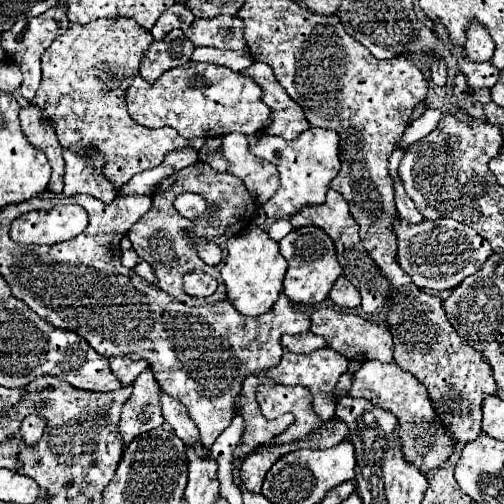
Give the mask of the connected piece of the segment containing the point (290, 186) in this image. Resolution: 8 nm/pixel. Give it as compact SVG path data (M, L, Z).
M307 128L295 140L279 140L269 134L247 136L249 150L267 162L271 162L279 172L279 188L269 202L261 204L269 218L287 218L299 212L305 204L323 204L329 182L339 172L339 134L325 128Z

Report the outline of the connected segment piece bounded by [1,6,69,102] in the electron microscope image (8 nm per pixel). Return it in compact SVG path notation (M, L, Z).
M53 6L49 8L45 14L39 14L39 16L27 16L23 20L19 20L11 30L7 30L1 38L1 44L3 44L3 50L7 52L7 56L21 68L23 72L23 84L21 84L21 94L25 100L33 100L37 88L39 88L39 82L41 82L41 64L39 64L39 58L41 54L47 50L47 46L57 38L61 36L69 26L69 18L65 14L65 6Z

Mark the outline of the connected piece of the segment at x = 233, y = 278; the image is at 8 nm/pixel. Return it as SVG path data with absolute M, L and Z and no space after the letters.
M251 226L249 230L227 240L227 260L221 270L221 278L227 288L227 298L245 316L257 316L267 312L283 288L283 276L287 262L279 252L279 242L275 242L261 226Z

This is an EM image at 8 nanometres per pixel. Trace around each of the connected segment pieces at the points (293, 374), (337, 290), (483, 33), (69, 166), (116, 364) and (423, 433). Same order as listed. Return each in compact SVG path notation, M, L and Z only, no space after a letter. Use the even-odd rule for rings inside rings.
M325 346L325 348L319 348L319 350L313 350L309 354L295 354L295 352L285 352L283 358L281 358L281 364L273 370L267 370L263 374L271 374L271 380L273 382L281 382L285 386L305 386L313 392L313 408L317 414L321 414L321 418L331 418L333 412L335 412L335 404L333 404L333 398L329 396L331 390L335 388L339 376L343 372L347 372L347 358L343 354L337 354L333 352L333 348Z
M345 276L337 278L335 286L329 292L329 298L343 308L355 308L361 304L361 294L357 294L357 288Z
M469 22L469 26L465 28L465 36L467 36L467 42L465 42L465 52L471 60L489 60L495 52L495 42L489 38L489 32L485 30L485 26L477 24L477 22Z
M63 150L65 158L65 188L63 196L75 196L75 194L89 194L103 202L115 200L115 190L111 182L105 182L101 178L101 158L97 154L93 156L93 150L89 154L73 154L71 150Z
M109 358L111 360L111 372L119 378L119 382L123 386L131 384L147 366L149 362L145 362L143 358L133 360L133 358Z
M377 360L363 362L361 368L353 374L353 386L349 390L349 396L369 398L369 400L381 404L383 408L391 410L397 416L399 436L403 442L403 456L411 464L415 464L423 474L427 474L431 468L443 464L451 456L455 444L445 434L443 424L437 420L437 414L431 408L431 400L427 396L425 386L421 382L417 382L417 378L413 378L413 374L403 372L401 366L397 366L395 362L391 362L391 364L381 364Z

